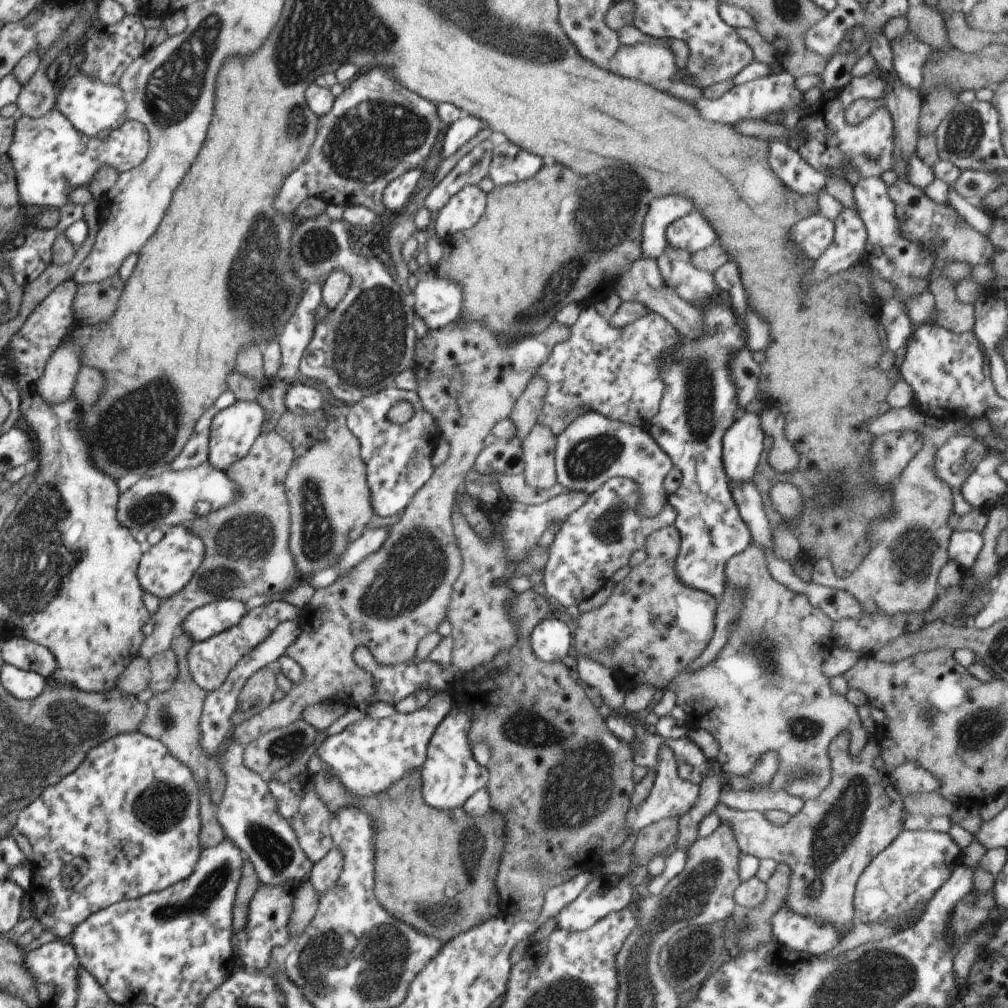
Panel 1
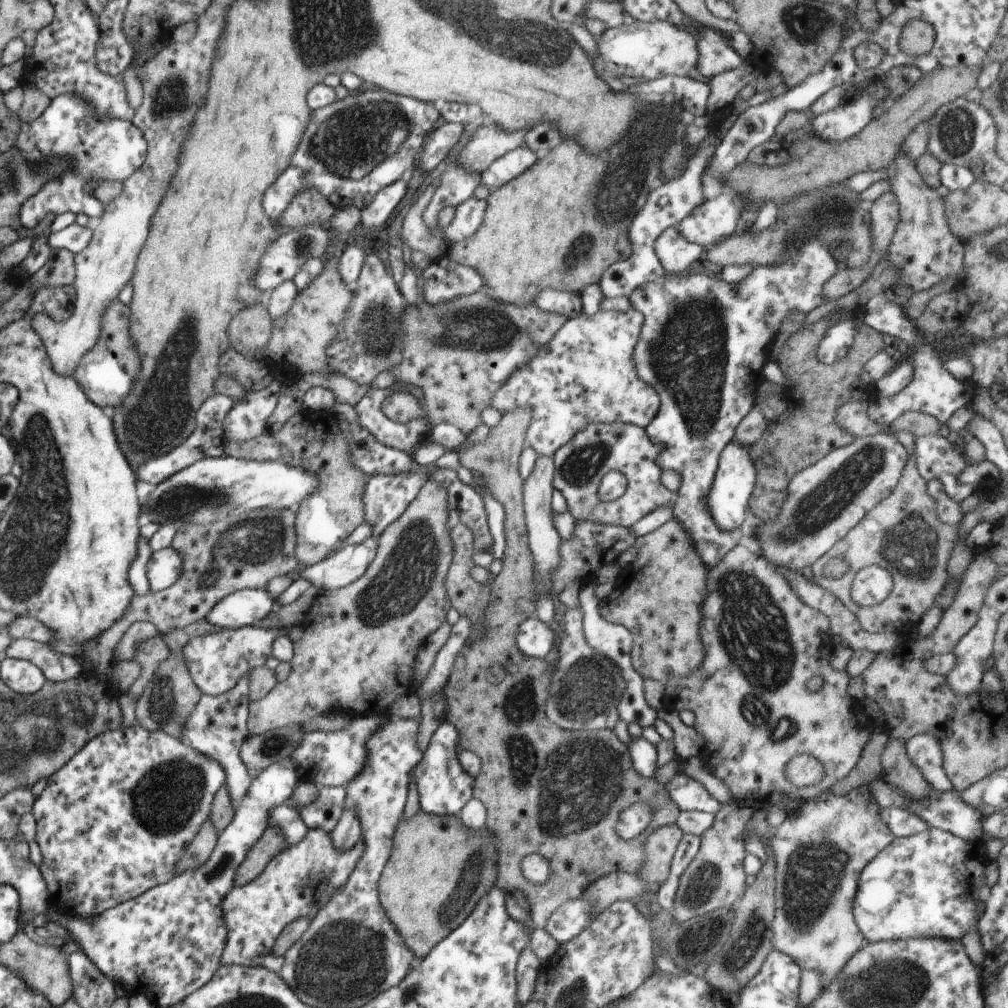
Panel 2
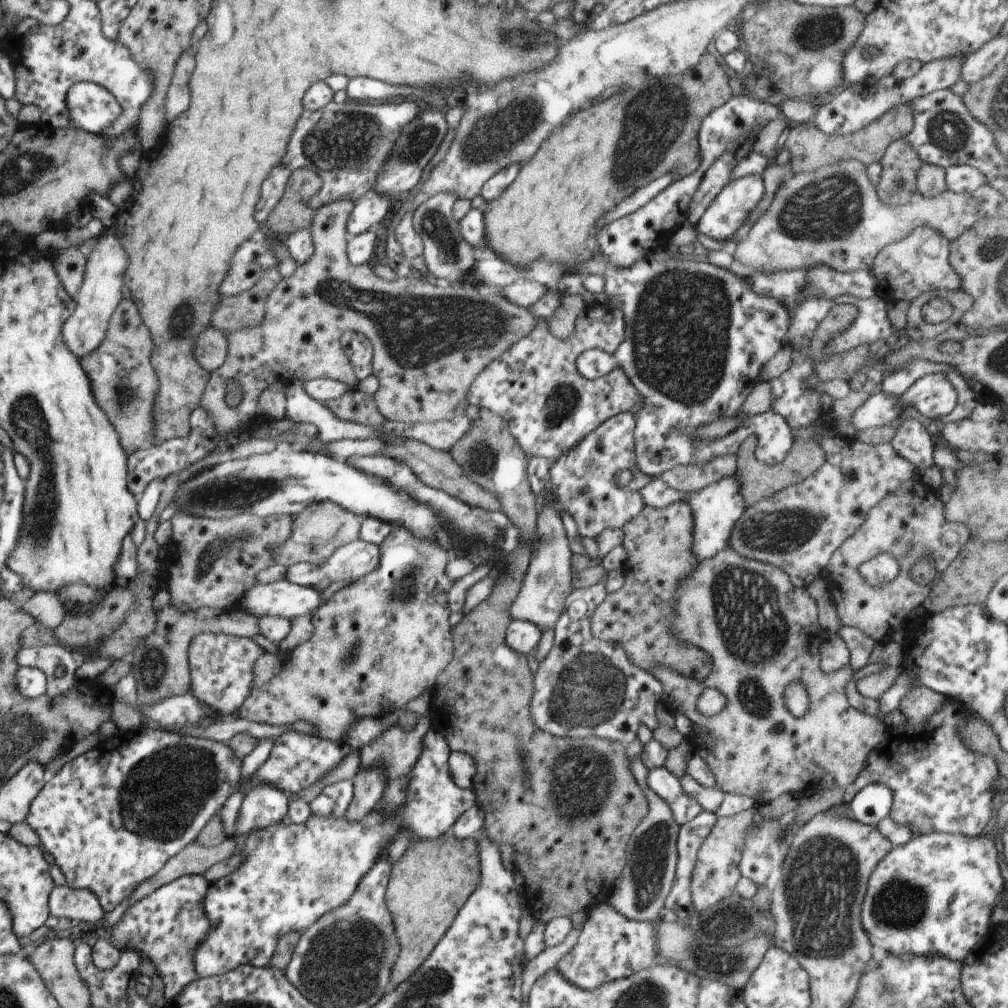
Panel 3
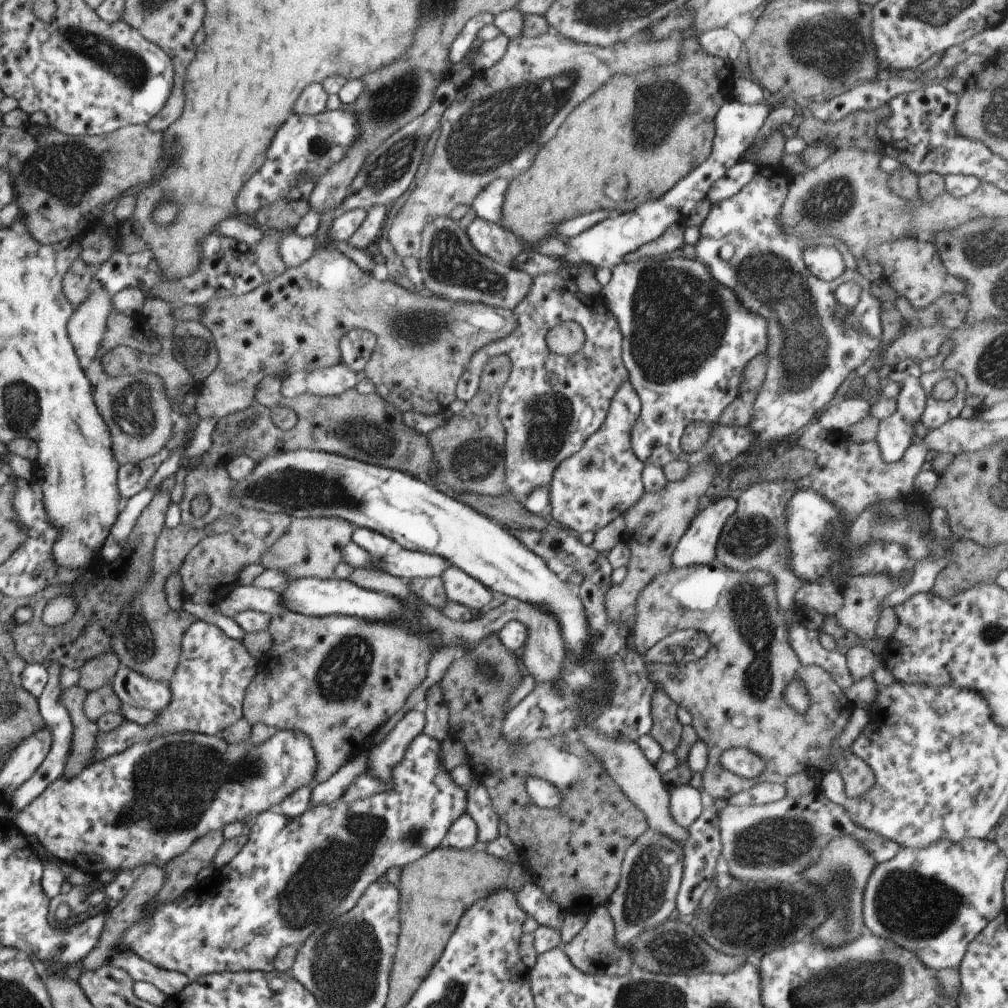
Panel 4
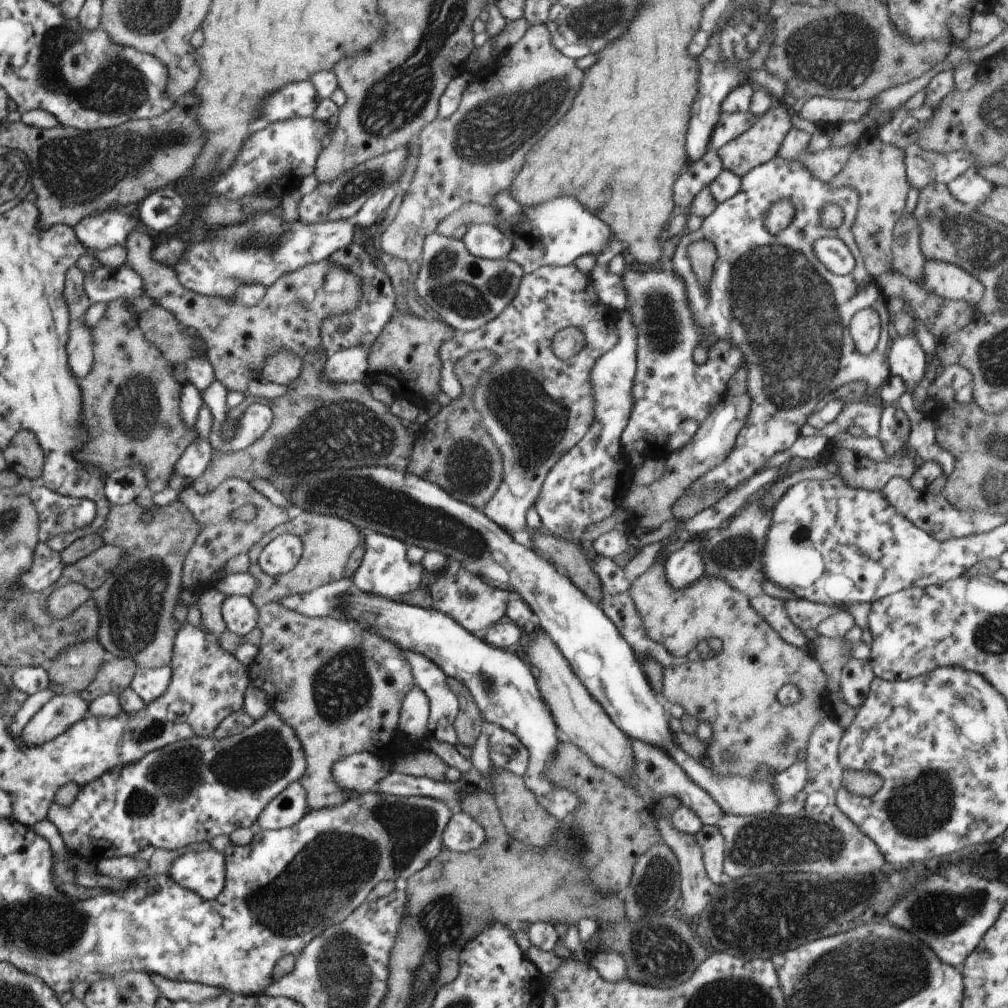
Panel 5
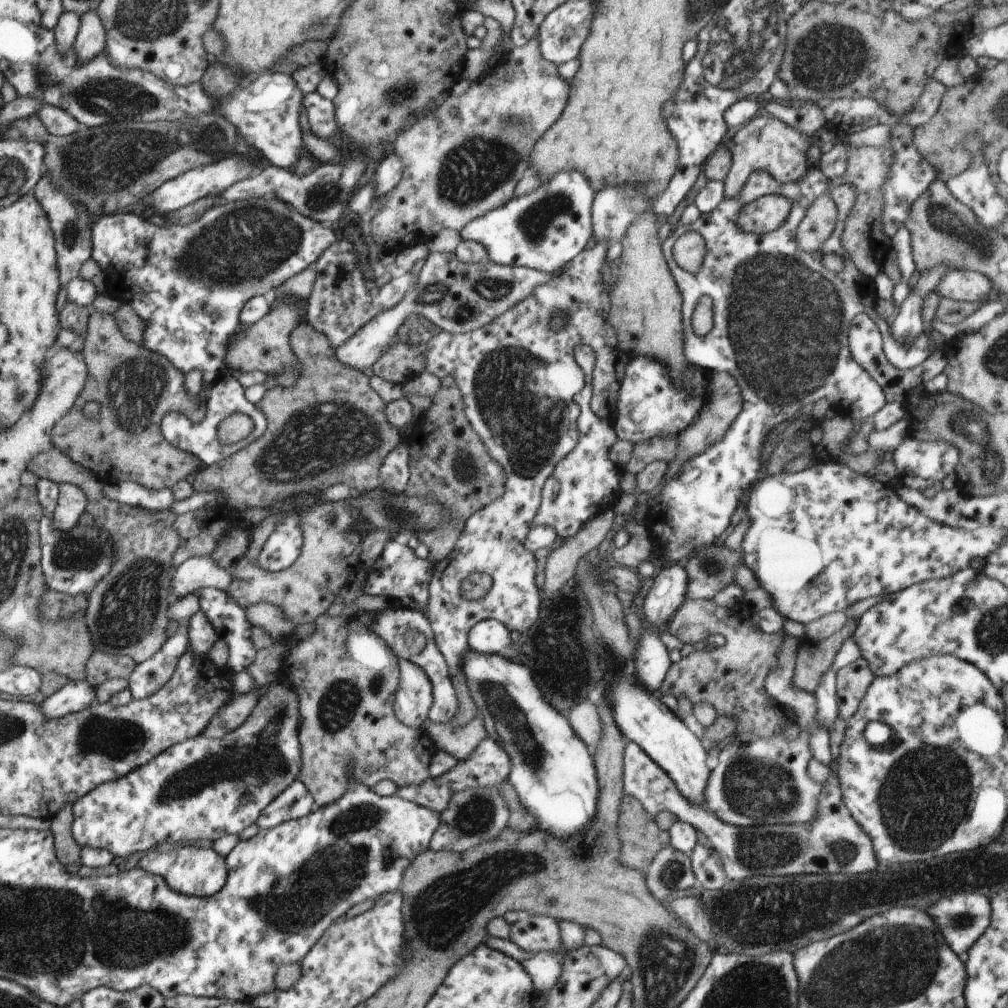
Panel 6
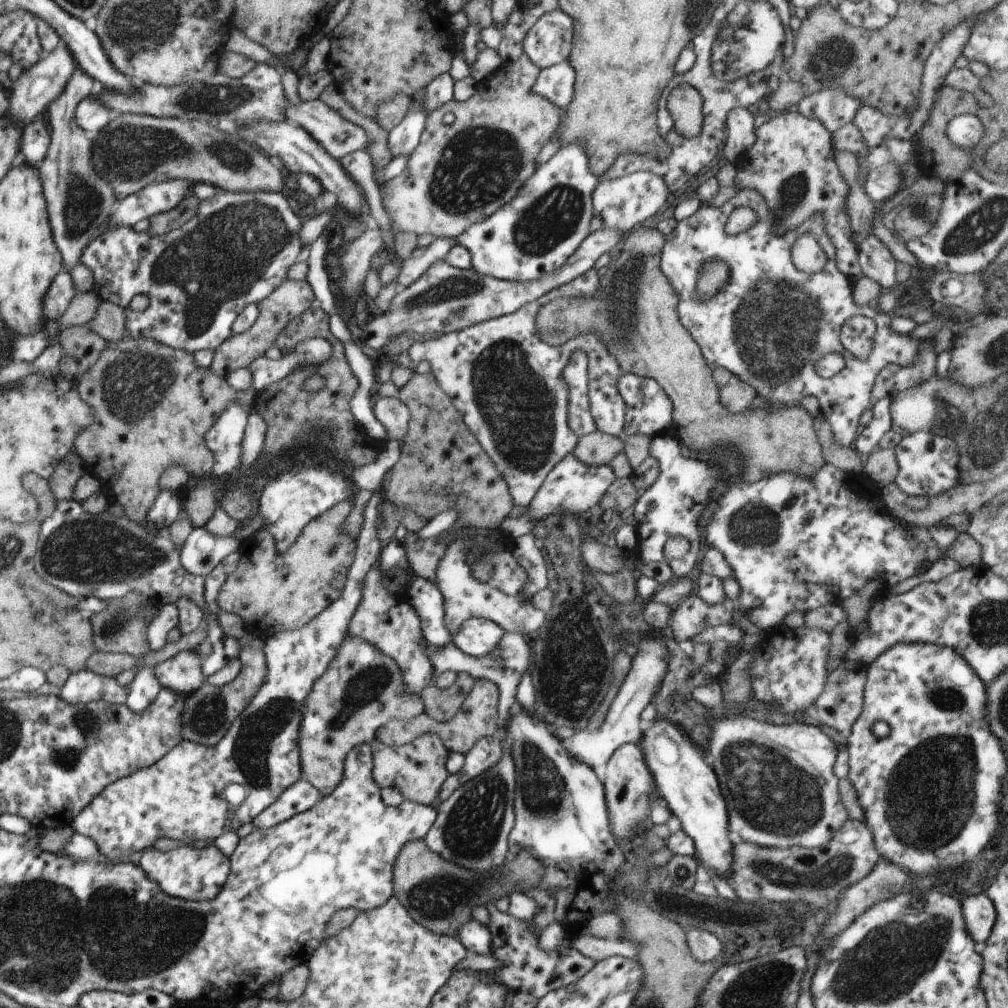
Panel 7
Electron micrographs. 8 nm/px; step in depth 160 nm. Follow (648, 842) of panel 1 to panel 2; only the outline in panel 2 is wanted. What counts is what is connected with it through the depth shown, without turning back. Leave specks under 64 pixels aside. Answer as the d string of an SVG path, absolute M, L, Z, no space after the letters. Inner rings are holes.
M518 406L513 410L508 410L502 414L500 422L497 426L489 429L490 432L488 437L481 441L480 443L472 443L473 446L469 449L461 450L457 453L458 463L464 469L467 469L469 472L477 471L484 480L484 485L488 490L491 497L493 497L499 504L502 504L504 510L504 553L502 555L502 567L501 570L497 573L497 576L493 578L490 587L490 597L486 611L484 612L484 618L482 623L486 628L484 633L484 638L475 645L469 647L467 644L462 647L459 654L456 656L456 659L453 663L453 668L451 669L451 674L447 679L446 684L442 688L442 693L446 698L446 708L444 709L443 720L451 723L458 734L458 748L470 750L471 752L477 753L481 761L481 768L478 772L478 775L475 777L475 784L473 789L473 798L479 799L486 806L486 816L487 822L484 825L484 830L488 831L489 834L495 836L495 842L497 847L497 863L496 863L496 882L495 885L497 888L501 888L506 894L511 892L511 890L520 890L525 896L525 899L529 903L529 922L531 922L531 930L533 929L544 929L545 922L547 918L561 905L569 900L579 899L582 897L583 892L585 892L586 887L590 883L597 882L599 878L607 874L613 874L613 871L633 871L635 868L639 868L638 854L641 852L643 844L645 843L645 838L647 838L646 831L640 833L635 839L622 840L615 833L615 823L616 818L618 817L619 812L624 808L627 808L630 804L633 804L635 801L643 801L644 803L649 803L652 806L652 820L649 822L649 829L655 830L657 828L673 825L676 822L677 815L679 810L674 804L670 801L670 798L666 796L664 791L663 784L653 780L642 777L635 772L635 769L632 767L632 762L627 752L626 746L617 738L617 735L609 729L562 729L560 726L557 726L555 723L548 720L544 710L546 709L546 700L548 697L548 690L550 687L550 676L553 671L544 660L538 659L535 657L529 658L525 656L516 646L514 639L514 634L516 633L517 627L525 620L531 616L534 616L534 582L532 580L534 562L532 554L530 553L528 547L528 536L526 531L526 524L524 523L524 510L522 503L522 486L523 481L519 477L518 473L518 454L521 452L521 449L525 445L524 436L526 435L526 430L528 424L530 423L530 408ZM529 854L539 854L541 858L545 858L549 862L549 880L545 884L530 884L525 878L521 875L521 860Z

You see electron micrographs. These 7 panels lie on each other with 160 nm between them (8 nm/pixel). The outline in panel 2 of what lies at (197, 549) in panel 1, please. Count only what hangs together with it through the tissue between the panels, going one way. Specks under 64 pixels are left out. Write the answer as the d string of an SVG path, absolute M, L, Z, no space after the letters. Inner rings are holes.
M171 546L151 552L145 564L145 576L151 593L159 592L175 584L181 574L181 555Z

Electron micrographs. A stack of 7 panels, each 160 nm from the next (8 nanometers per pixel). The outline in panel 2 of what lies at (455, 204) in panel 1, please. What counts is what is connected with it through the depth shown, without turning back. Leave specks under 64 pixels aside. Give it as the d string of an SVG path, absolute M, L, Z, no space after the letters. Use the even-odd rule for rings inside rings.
M470 197L457 204L453 210L451 222L443 228L443 234L449 243L457 243L472 236L481 224L485 211L486 200Z

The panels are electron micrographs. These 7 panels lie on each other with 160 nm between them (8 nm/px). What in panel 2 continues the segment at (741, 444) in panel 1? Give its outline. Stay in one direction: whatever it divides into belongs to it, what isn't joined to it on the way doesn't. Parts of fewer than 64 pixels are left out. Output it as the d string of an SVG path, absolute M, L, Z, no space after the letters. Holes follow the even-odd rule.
M735 439L725 443L719 453L716 471L706 498L708 508L714 523L722 529L739 528L747 514L748 500L756 481L756 470L750 459L749 446L740 445Z

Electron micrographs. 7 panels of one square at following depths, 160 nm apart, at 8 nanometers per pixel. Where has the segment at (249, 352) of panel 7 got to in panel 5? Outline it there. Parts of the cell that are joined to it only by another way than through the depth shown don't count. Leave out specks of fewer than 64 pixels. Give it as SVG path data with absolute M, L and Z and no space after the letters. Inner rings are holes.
M281 348L275 354L265 358L265 364L263 364L259 376L269 382L285 386L299 377L301 368L302 359L297 358L297 354L293 356L289 350Z

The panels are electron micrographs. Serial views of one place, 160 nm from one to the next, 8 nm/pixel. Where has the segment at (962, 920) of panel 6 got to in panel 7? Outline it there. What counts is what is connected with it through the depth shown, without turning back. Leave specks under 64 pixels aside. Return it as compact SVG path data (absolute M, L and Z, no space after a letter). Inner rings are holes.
M965 896L959 900L961 904L961 918L965 922L965 930L969 938L975 942L976 952L980 953L985 946L985 940L991 934L997 914L989 896Z

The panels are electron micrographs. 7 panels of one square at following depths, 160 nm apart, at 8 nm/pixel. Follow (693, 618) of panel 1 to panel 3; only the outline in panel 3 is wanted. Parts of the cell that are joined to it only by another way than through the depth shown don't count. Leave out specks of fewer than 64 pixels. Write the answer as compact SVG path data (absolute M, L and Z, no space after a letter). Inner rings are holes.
M682 501L654 510L644 504L642 512L622 526L625 534L624 547L626 559L622 574L624 582L620 589L606 594L595 607L590 618L590 631L596 639L615 641L622 646L627 660L639 670L651 671L656 665L662 665L681 677L702 681L712 671L712 658L709 653L676 639L672 633L670 615L674 611L674 597L682 579L688 577L698 564L692 553L693 519L690 506Z

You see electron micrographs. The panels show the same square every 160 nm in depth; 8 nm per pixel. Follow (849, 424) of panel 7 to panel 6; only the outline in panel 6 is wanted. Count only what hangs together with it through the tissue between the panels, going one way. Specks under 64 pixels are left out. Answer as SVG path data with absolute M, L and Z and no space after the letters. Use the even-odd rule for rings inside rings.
M826 127L812 133L809 138L809 148L807 148L807 172L801 180L797 182L787 182L779 184L773 180L767 172L755 170L749 174L745 180L743 188L739 190L742 194L737 198L724 198L713 210L703 212L693 224L678 223L675 230L661 243L661 252L671 277L677 284L677 290L681 294L680 321L683 334L683 356L685 360L697 368L707 372L724 372L734 378L736 382L736 392L742 399L741 411L737 414L736 420L731 422L729 429L723 434L723 438L711 446L707 446L701 454L697 454L691 460L685 460L679 470L673 474L673 478L665 481L654 495L647 507L645 517L645 529L651 534L652 543L657 549L663 550L661 558L662 564L683 564L688 558L694 555L695 548L710 544L723 534L723 530L729 526L733 512L737 510L741 498L745 496L745 490L750 488L757 481L757 474L761 468L761 446L767 440L769 432L783 420L791 418L797 410L807 404L812 404L820 398L831 401L831 410L836 415L847 417L850 420L863 422L867 417L872 416L880 410L884 404L884 395L881 388L875 384L873 378L866 374L859 364L855 364L848 352L846 330L850 321L860 313L867 314L882 335L883 354L886 360L897 369L909 369L919 366L937 348L937 344L929 342L929 333L919 332L917 338L913 338L909 344L899 344L895 342L891 328L886 320L876 315L873 310L873 301L876 298L874 284L871 279L865 278L853 262L847 258L843 262L841 272L829 272L823 268L821 258L823 254L841 255L841 244L839 236L843 232L843 221L846 220L849 210L853 208L855 202L855 188L851 184L841 184L835 187L827 186L829 181L819 170L820 157L833 148L835 134ZM829 192L829 198L835 204L837 218L831 235L823 244L818 254L815 252L801 252L795 246L796 224L801 222L807 208L823 194ZM779 194L791 202L789 214L785 222L772 232L766 234L745 234L743 230L737 228L735 218L739 214L739 208L743 208L745 203L756 201L765 196ZM686 231L694 231L703 238L705 244L705 254L701 260L701 268L697 274L689 274L681 270L673 261L671 246L675 240ZM700 295L707 295L712 302L712 327L703 336L696 336L690 326L691 313Z

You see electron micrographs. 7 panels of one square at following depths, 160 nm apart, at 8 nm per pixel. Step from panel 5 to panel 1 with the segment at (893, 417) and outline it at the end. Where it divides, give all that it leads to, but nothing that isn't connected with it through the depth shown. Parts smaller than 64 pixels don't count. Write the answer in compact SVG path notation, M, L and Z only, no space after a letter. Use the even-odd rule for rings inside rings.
M970 432L947 438L933 454L933 472L935 478L949 486L952 511L963 516L974 509L961 496L960 487L965 478L977 468L985 458L988 444L976 439Z

